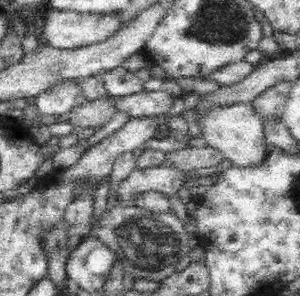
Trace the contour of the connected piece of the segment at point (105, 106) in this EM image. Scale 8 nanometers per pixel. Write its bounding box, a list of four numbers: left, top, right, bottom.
[69,94,118,128]

